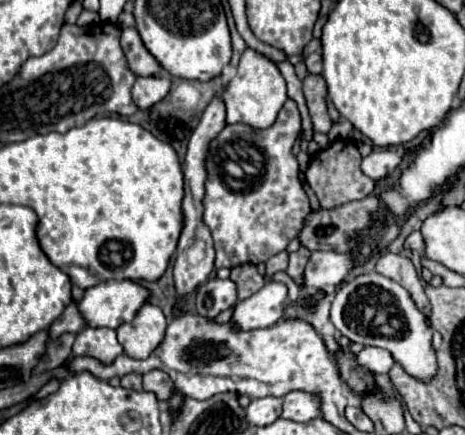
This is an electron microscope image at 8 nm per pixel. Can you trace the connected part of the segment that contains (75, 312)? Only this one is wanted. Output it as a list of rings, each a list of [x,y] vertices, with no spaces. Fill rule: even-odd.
[[[71,302],[65,308],[65,312],[51,324],[49,332],[51,332],[51,338],[57,338],[63,332],[79,332],[83,326],[85,326],[85,318],[81,316],[81,312],[77,308],[77,302]]]

